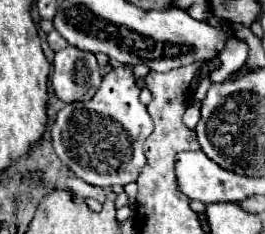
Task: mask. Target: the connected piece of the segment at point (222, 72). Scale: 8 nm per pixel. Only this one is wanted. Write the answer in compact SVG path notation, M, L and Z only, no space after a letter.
M231 37L229 45L221 51L219 59L221 59L221 67L211 71L209 75L211 81L225 81L231 71L239 69L247 61L247 43L237 37Z

